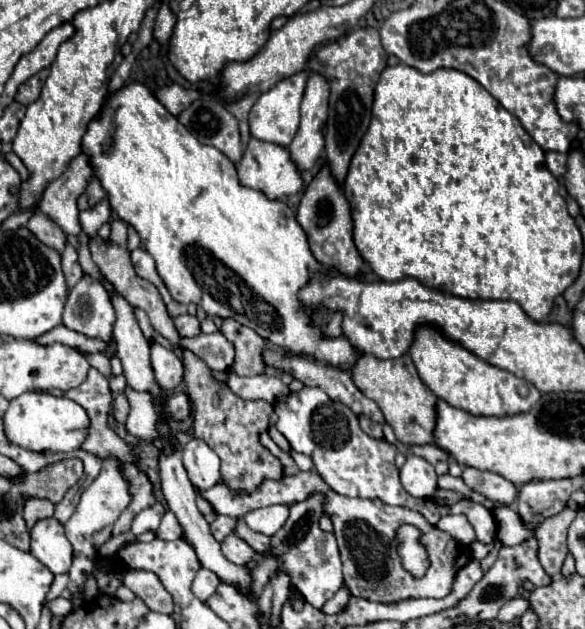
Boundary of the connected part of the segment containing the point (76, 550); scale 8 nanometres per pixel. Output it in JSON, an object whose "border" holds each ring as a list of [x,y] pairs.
{"border":[[[107,458],[107,462],[103,462],[101,474],[81,494],[81,500],[75,508],[75,514],[65,522],[65,536],[73,546],[73,566],[69,570],[69,584],[67,584],[67,588],[71,592],[75,592],[85,582],[87,574],[93,572],[99,548],[111,538],[111,528],[113,528],[115,520],[131,502],[129,486],[127,486],[125,478],[121,476],[119,466],[121,466],[121,462],[115,462],[115,458]]]}

